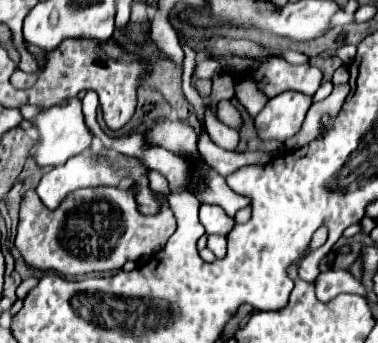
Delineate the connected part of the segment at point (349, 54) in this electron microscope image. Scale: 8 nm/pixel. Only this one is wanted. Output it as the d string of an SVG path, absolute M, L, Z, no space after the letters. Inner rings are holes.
M344 44L344 46L340 46L340 48L334 50L334 56L338 56L338 58L348 66L348 64L354 60L354 56L356 56L356 46Z

